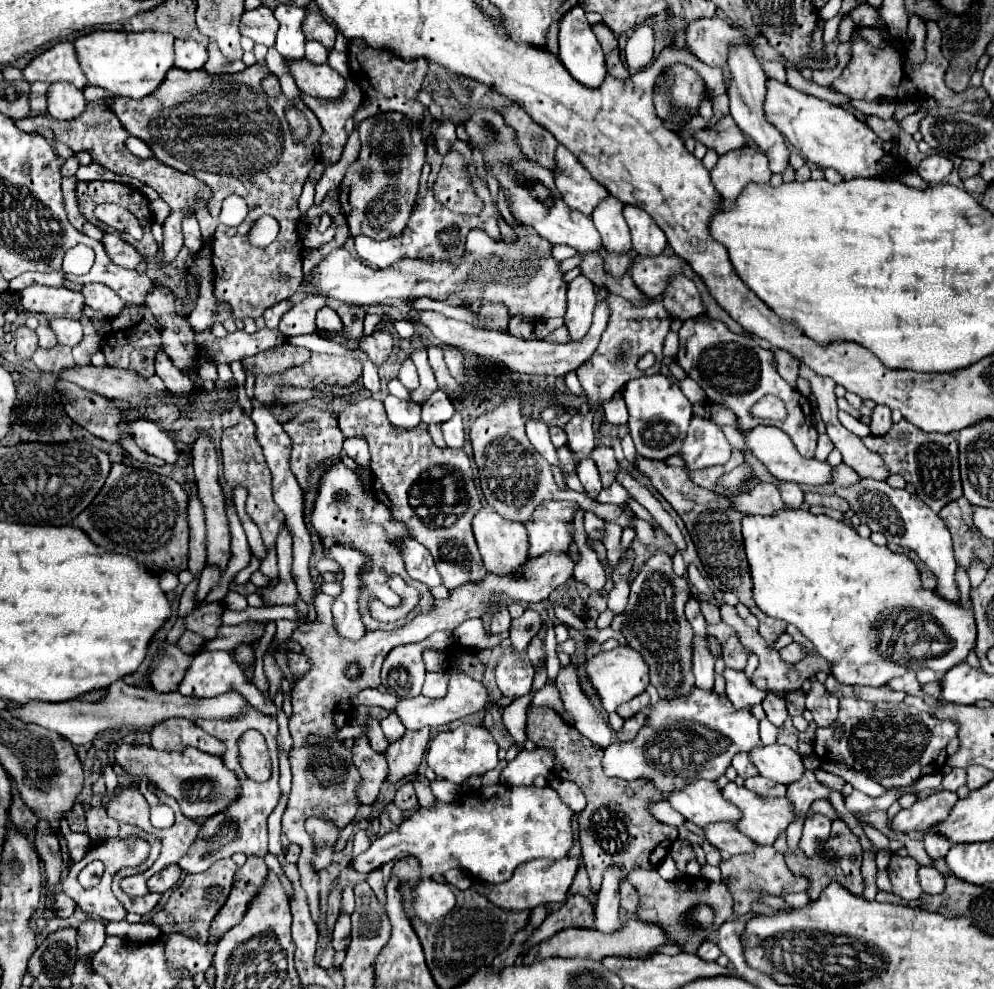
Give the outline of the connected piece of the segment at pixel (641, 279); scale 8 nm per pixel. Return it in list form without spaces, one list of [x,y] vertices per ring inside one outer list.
[[[636,254],[628,268],[628,274],[632,276],[636,288],[648,298],[660,296],[666,286],[666,278],[676,272],[682,272],[682,258],[668,258],[664,254],[652,258]]]

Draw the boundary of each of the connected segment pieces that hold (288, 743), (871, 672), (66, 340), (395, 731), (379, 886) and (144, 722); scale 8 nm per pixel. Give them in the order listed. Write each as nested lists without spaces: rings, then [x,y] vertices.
[[[278,708],[278,712],[276,712],[276,720],[278,720],[279,726],[277,734],[278,748],[284,750],[284,752],[290,752],[290,748],[292,748],[292,738],[290,738],[288,729],[288,716],[282,708]]]
[[[782,508],[774,516],[746,514],[742,518],[742,536],[758,608],[772,618],[794,624],[814,644],[816,652],[832,664],[832,674],[842,684],[882,686],[890,678],[902,676],[906,672],[906,666],[900,666],[876,652],[876,644],[880,642],[876,628],[884,618],[888,618],[890,612],[928,612],[940,624],[944,634],[952,640],[952,649],[942,656],[926,660],[926,666],[934,668],[936,672],[946,672],[952,666],[964,662],[976,644],[976,624],[970,610],[936,596],[932,590],[922,590],[918,570],[910,558],[894,554],[886,546],[876,546],[870,538],[862,538],[846,522],[834,520],[830,516],[814,516],[802,508]]]
[[[54,318],[50,328],[54,330],[58,342],[64,346],[76,346],[82,338],[82,324],[76,318]]]
[[[392,712],[388,718],[384,718],[382,722],[382,732],[384,732],[384,736],[386,738],[392,738],[392,742],[394,740],[398,740],[400,736],[404,736],[404,724],[398,720],[398,714],[396,712]]]
[[[374,868],[374,870],[370,870],[368,872],[368,878],[366,878],[366,882],[370,884],[370,888],[376,892],[376,896],[378,896],[378,900],[380,900],[380,904],[384,906],[384,880],[382,880],[382,868]]]
[[[116,680],[110,688],[106,698],[100,702],[80,702],[80,700],[68,700],[62,704],[14,704],[6,702],[6,710],[14,716],[20,718],[22,722],[34,722],[40,724],[52,732],[58,732],[60,736],[68,738],[72,744],[88,744],[94,740],[96,734],[120,728],[120,726],[130,726],[130,728],[152,728],[154,724],[172,718],[172,716],[184,716],[188,720],[196,718],[236,718],[242,708],[246,706],[246,700],[238,692],[226,692],[216,698],[194,698],[194,696],[182,696],[178,692],[170,694],[158,694],[148,688],[138,688],[130,686],[124,680]]]

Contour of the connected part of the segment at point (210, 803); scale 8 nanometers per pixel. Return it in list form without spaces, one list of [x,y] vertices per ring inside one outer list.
[[[118,744],[114,752],[116,764],[130,776],[144,776],[150,784],[164,794],[178,800],[184,816],[192,820],[206,820],[214,812],[226,810],[228,804],[238,796],[238,780],[218,756],[198,752],[198,748],[184,748],[182,752],[158,752],[146,744]]]

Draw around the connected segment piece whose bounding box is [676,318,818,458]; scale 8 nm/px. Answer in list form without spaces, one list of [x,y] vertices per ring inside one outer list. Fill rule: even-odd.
[[[712,318],[686,320],[678,334],[680,334],[680,350],[678,350],[676,362],[680,360],[680,366],[684,368],[684,372],[702,386],[702,390],[708,396],[708,402],[716,402],[716,404],[724,404],[732,408],[734,414],[738,416],[740,428],[772,424],[784,430],[804,458],[814,456],[818,432],[810,422],[810,414],[812,414],[810,402],[806,402],[806,398],[800,392],[792,390],[776,372],[772,350],[764,350],[760,346],[744,348],[744,336],[730,332],[724,322],[712,320]],[[766,394],[778,394],[778,398],[786,404],[786,412],[788,412],[786,420],[762,420],[750,414],[750,408]]]

